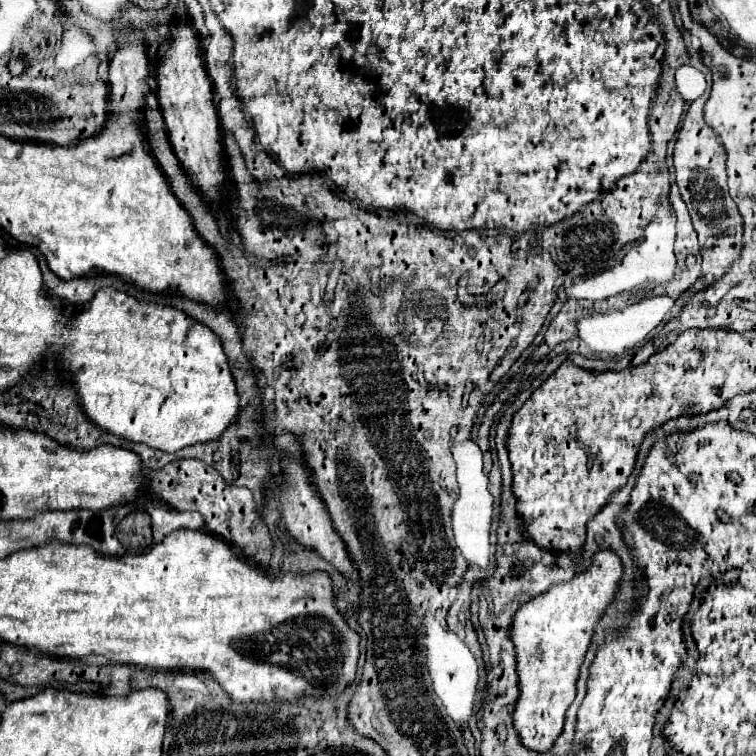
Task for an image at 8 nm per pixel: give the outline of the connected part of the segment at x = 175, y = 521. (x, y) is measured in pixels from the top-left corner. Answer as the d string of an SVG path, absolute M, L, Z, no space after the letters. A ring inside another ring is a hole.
M167 510L167 534L177 528L189 528L189 530L203 530L205 518L197 512L177 512Z

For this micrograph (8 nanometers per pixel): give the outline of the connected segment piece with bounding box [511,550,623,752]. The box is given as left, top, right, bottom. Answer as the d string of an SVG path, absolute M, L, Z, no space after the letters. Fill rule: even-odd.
M601 550L593 556L593 566L577 574L569 582L553 584L547 592L535 596L531 602L523 604L513 622L513 642L517 648L517 674L519 674L519 686L521 686L521 698L517 700L517 710L515 710L515 728L521 736L521 742L535 752L547 752L553 748L557 742L563 724L565 724L565 712L575 700L577 692L577 678L585 660L585 654L589 650L593 632L597 622L603 620L607 604L611 604L619 592L619 578L623 574L623 564L621 558L613 550Z

